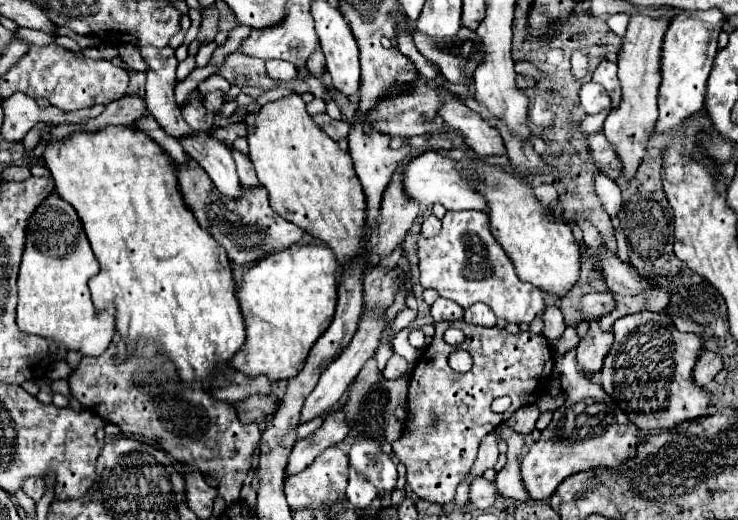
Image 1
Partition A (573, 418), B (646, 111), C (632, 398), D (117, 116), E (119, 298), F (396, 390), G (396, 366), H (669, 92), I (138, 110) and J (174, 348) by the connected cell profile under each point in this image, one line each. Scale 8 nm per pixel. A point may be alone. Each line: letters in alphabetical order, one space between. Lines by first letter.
A
B
C
D I
E J
F
G
H

